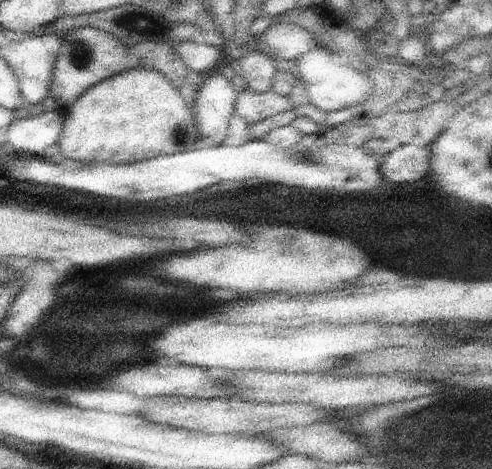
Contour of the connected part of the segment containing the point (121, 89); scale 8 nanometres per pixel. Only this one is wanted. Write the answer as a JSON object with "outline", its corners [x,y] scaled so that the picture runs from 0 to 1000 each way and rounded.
{"outline":[[[276,143],[276,147],[264,147],[264,151],[248,151],[240,156],[236,164],[224,164],[224,168],[211,168],[203,173],[199,181],[183,186],[167,207],[159,207],[150,215],[150,224],[130,237],[130,267],[126,267],[126,284],[122,284],[122,301],[118,301],[118,313],[122,313],[122,326],[134,335],[134,343],[163,343],[163,348],[175,348],[175,352],[187,352],[187,348],[285,348],[289,339],[301,343],[301,339],[317,339],[317,335],[337,335],[337,330],[358,330],[358,326],[382,326],[394,309],[394,301],[402,301],[402,279],[398,279],[398,249],[394,249],[394,237],[382,220],[374,220],[374,207],[366,203],[366,194],[341,173],[341,164],[333,164],[325,151],[317,147],[297,147],[297,143]]]}

